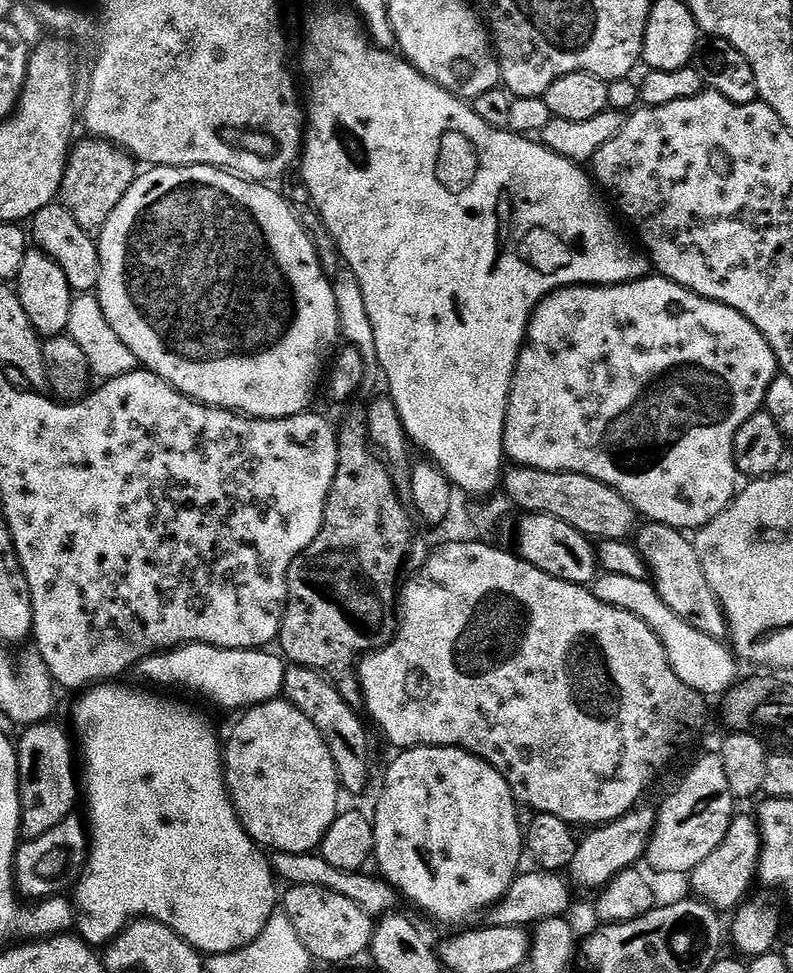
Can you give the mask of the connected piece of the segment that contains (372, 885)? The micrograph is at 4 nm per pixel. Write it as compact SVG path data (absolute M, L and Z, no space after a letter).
M276 852L271 857L270 863L281 881L289 880L292 884L309 884L309 889L337 892L350 902L358 905L364 913L373 918L388 916L399 906L402 896L387 879L379 880L376 874L363 874L361 872L347 872L340 868L339 863L331 859L323 860L320 854L295 856L289 852Z

